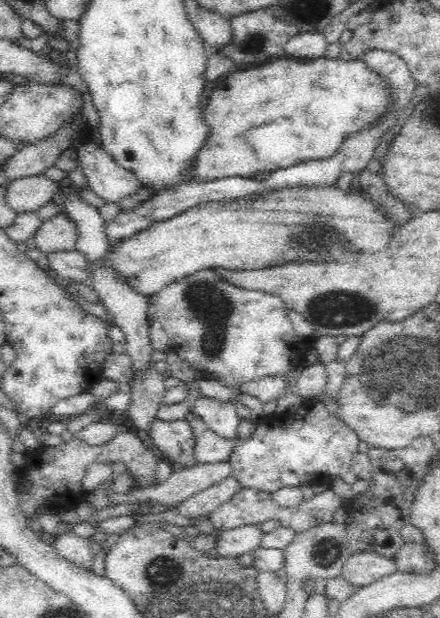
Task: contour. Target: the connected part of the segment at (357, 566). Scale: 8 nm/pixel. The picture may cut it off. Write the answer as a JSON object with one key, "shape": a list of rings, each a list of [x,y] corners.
{"shape":[[[377,552],[351,553],[344,562],[341,574],[356,588],[368,586],[393,572],[396,572],[395,559]]]}

